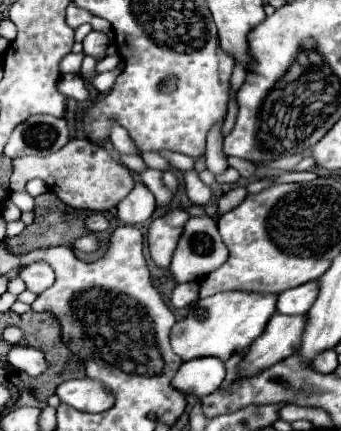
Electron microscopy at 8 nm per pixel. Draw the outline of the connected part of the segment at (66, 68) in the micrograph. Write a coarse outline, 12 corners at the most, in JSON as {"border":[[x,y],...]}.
{"border":[[68,54],[60,62],[62,74],[78,72],[84,54]]}

